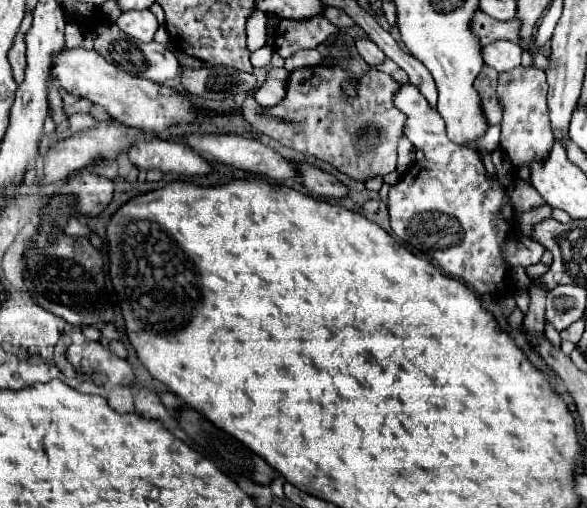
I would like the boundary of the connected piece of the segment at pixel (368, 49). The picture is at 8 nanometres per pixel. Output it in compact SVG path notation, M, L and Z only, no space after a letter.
M363 37L363 39L357 39L355 41L355 47L357 47L357 51L359 51L359 55L373 67L373 65L379 65L383 59L385 59L385 55L383 55L383 51L371 41L371 39L367 39L367 37Z

